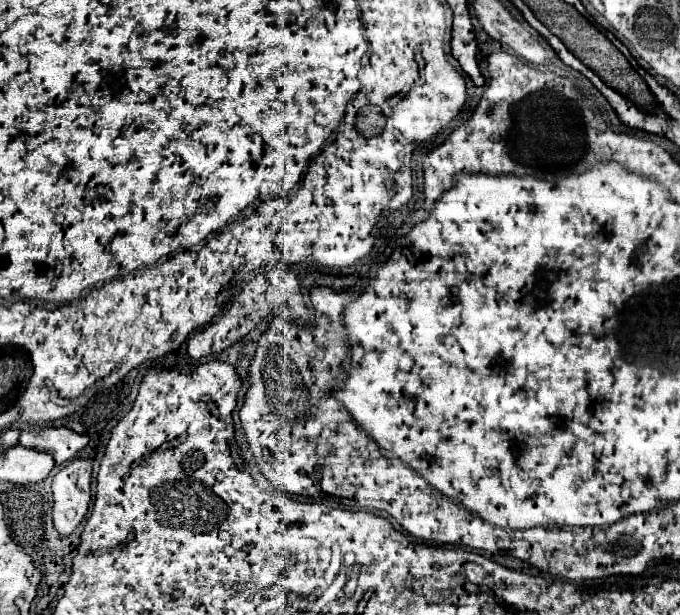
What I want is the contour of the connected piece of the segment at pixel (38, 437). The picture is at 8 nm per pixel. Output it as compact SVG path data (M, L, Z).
M24 428L20 432L18 444L48 452L52 454L54 462L62 466L88 444L88 436L76 434L68 428Z

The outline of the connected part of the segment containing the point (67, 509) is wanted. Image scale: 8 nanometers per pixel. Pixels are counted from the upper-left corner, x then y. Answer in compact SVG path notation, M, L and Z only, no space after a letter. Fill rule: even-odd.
M78 458L60 468L60 472L54 476L54 526L62 536L72 534L88 512L92 498L90 472L90 460Z

